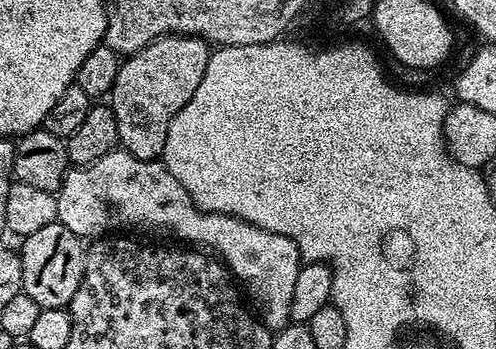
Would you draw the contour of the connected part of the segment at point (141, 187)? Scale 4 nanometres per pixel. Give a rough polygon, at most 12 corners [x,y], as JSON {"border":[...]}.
{"border":[[162,160],[68,168],[59,222],[205,247],[268,329],[291,321],[293,239],[198,209]]}

